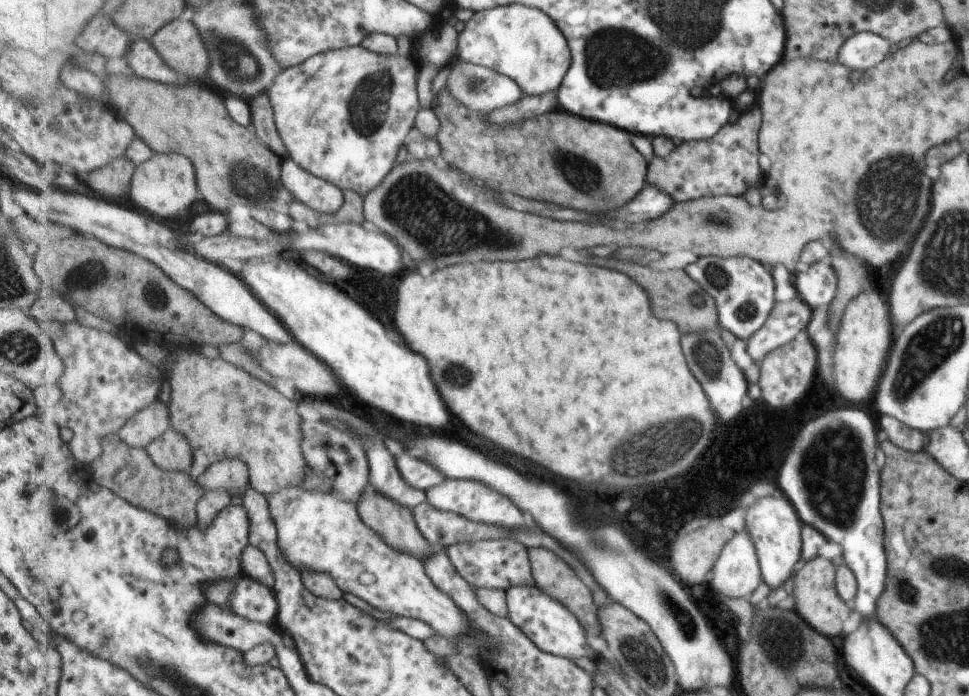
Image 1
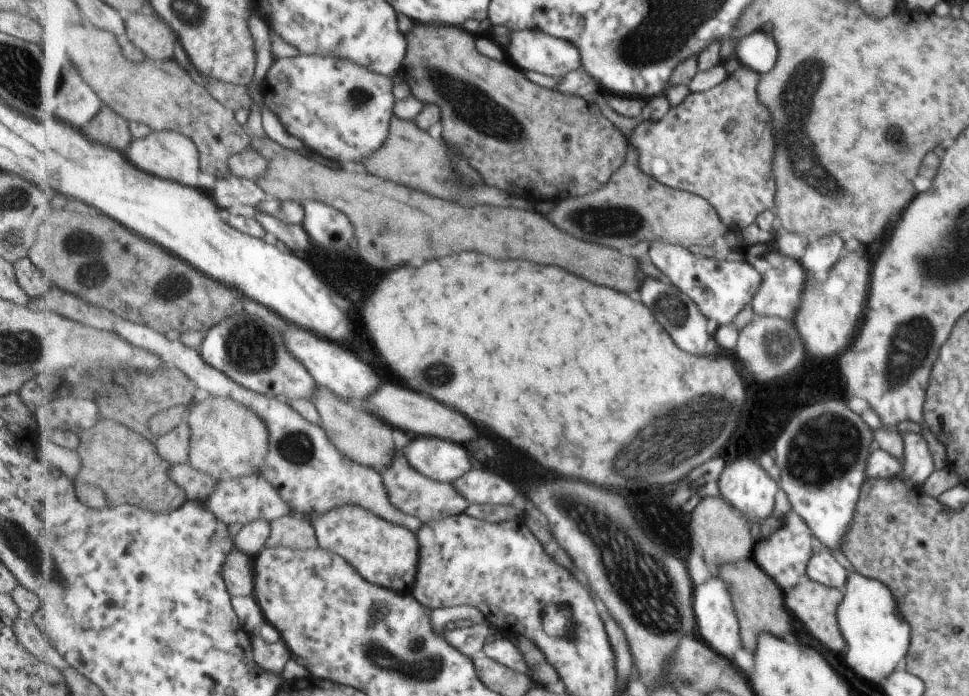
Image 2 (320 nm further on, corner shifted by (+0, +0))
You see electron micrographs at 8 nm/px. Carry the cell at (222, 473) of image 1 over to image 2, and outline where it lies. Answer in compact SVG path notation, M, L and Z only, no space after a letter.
M210 396L189 404L185 420L191 428L188 463L195 469L218 481L259 474L271 446L270 430L261 415L232 398Z

